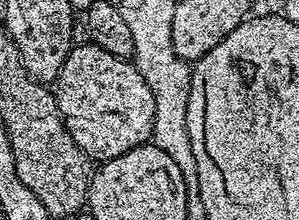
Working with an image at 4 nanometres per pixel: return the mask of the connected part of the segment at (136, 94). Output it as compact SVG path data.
M93 45L73 46L66 56L66 64L62 64L62 72L58 72L54 93L58 112L66 124L66 132L74 136L74 144L82 148L89 160L97 163L114 160L114 156L122 156L122 152L130 152L130 148L138 148L151 139L154 128L154 92L150 92L150 84L142 80L135 65L127 58L110 56L110 52Z

